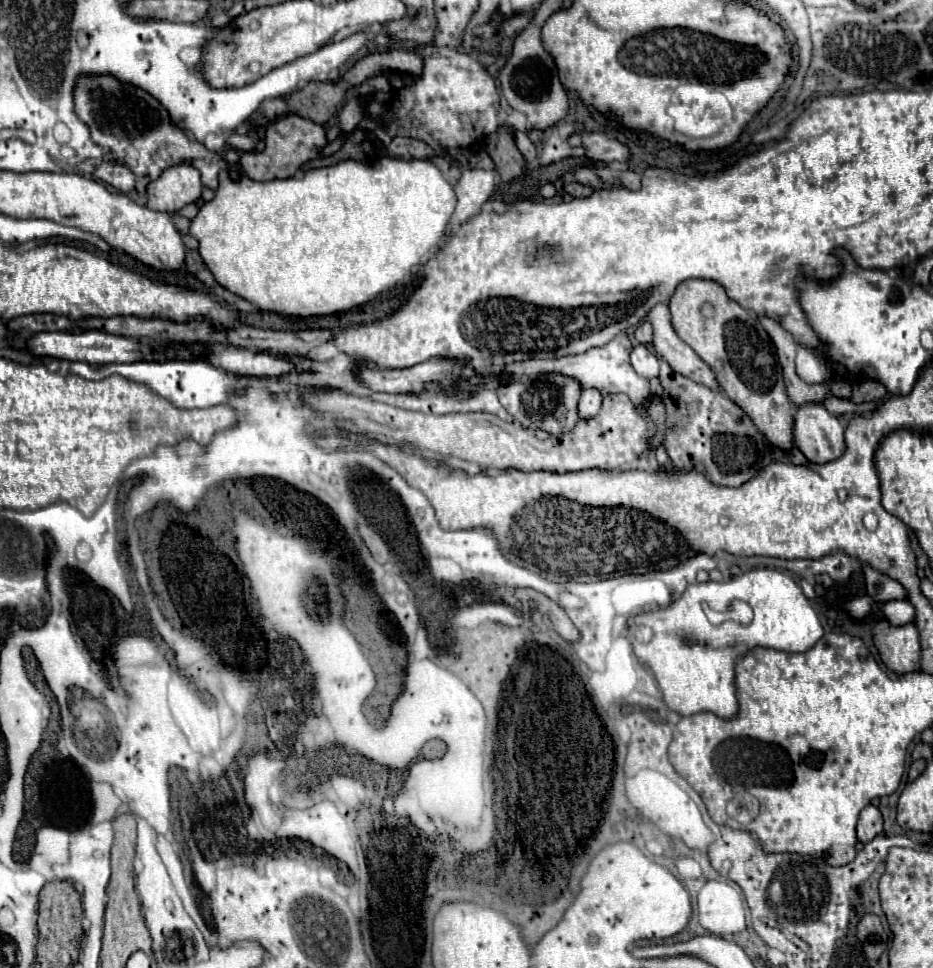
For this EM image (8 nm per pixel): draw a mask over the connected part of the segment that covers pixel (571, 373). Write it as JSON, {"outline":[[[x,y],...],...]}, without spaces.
{"outline":[[[620,333],[610,343],[606,343],[604,347],[596,347],[596,349],[590,349],[590,351],[580,353],[580,355],[568,355],[568,357],[552,359],[552,361],[532,359],[532,361],[506,365],[504,373],[514,375],[516,379],[522,379],[524,375],[536,375],[536,373],[560,373],[560,375],[576,379],[582,389],[598,389],[602,395],[624,393],[624,395],[630,397],[630,401],[634,405],[646,405],[650,401],[650,385],[648,385],[646,377],[640,377],[632,369],[630,359],[628,359],[630,351],[632,351],[632,343],[628,341],[626,333]]]}

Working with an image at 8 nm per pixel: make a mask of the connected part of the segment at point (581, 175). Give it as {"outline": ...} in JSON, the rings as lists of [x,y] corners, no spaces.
{"outline":[[[578,167],[572,175],[574,175],[574,179],[576,179],[578,183],[582,183],[582,185],[588,185],[588,187],[592,187],[592,189],[600,189],[600,187],[602,187],[602,181],[598,179],[598,175],[596,175],[590,167]]]}

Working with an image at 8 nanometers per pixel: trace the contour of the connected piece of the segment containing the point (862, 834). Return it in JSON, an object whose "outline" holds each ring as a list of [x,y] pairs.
{"outline":[[[866,805],[862,809],[860,821],[858,821],[858,839],[862,843],[866,843],[880,833],[882,833],[882,815],[874,805]]]}

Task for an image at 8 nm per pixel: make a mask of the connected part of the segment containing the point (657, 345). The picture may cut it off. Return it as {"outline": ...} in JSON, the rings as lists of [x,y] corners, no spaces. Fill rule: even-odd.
{"outline":[[[664,303],[656,305],[650,311],[648,321],[652,323],[652,329],[654,329],[652,347],[654,347],[658,357],[666,359],[668,365],[676,373],[680,373],[696,383],[702,383],[710,389],[718,389],[714,373],[710,371],[710,367],[674,333],[672,323],[670,323],[670,313],[668,313],[668,307]]]}

